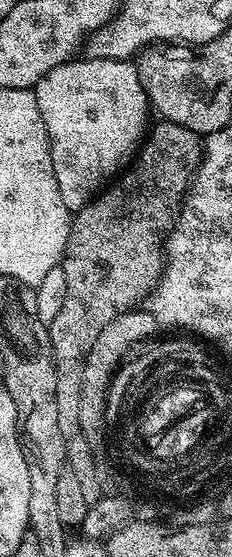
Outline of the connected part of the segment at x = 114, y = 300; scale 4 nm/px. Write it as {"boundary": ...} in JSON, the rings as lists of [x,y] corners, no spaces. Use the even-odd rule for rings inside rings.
{"boundary":[[[161,119],[148,130],[139,150],[139,156],[106,188],[97,194],[89,204],[72,214],[69,238],[65,244],[65,255],[59,264],[67,278],[67,299],[63,299],[63,308],[49,324],[51,351],[55,359],[55,403],[59,414],[59,431],[63,434],[65,463],[75,471],[81,484],[82,494],[93,507],[100,500],[100,489],[93,470],[99,465],[87,447],[86,438],[79,423],[80,385],[83,383],[84,361],[95,344],[99,331],[116,316],[132,310],[137,300],[144,300],[157,285],[163,272],[163,246],[165,238],[175,220],[175,210],[180,206],[197,167],[201,164],[203,152],[202,138],[179,123]]]}

